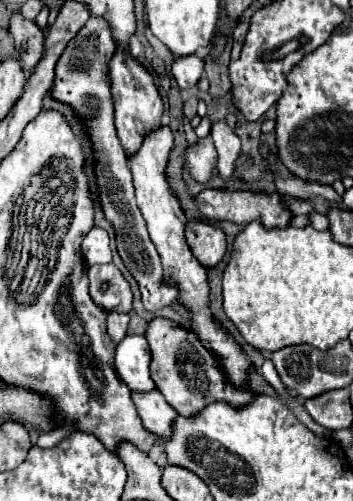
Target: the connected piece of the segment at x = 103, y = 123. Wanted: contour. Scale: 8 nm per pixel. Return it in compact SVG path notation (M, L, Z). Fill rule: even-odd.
M92 16L82 30L70 40L64 54L56 64L56 80L54 80L54 96L62 102L68 102L78 110L78 114L86 120L90 138L96 150L96 180L100 184L100 200L104 206L104 216L114 222L118 252L130 270L130 274L140 284L142 304L146 310L160 310L164 306L178 302L178 286L164 282L160 254L156 252L146 222L138 210L134 198L132 174L126 164L124 148L116 136L114 128L114 110L112 110L112 94L110 94L110 78L108 78L108 60L114 54L116 44L110 36L110 28L106 28L106 20L102 16ZM96 36L98 36L98 52L96 52Z

